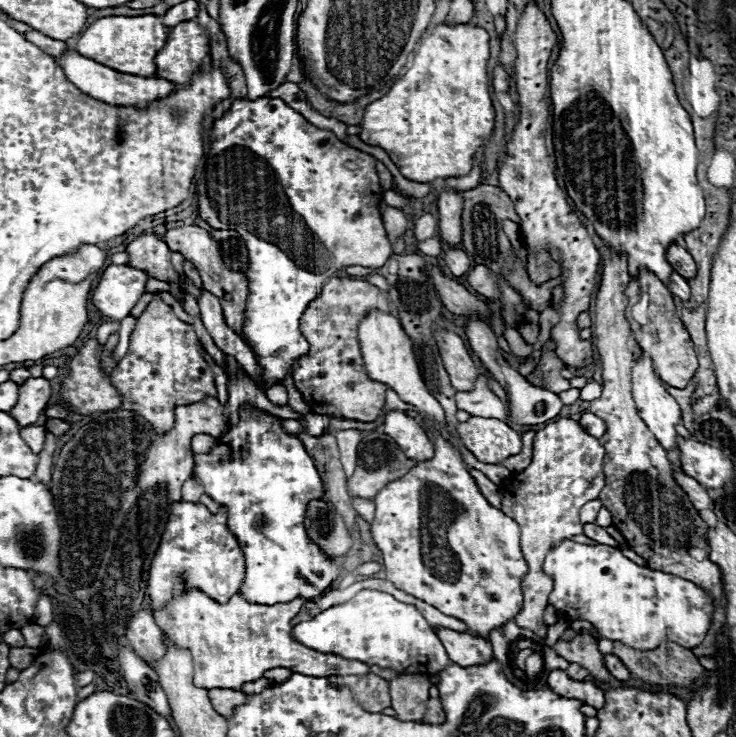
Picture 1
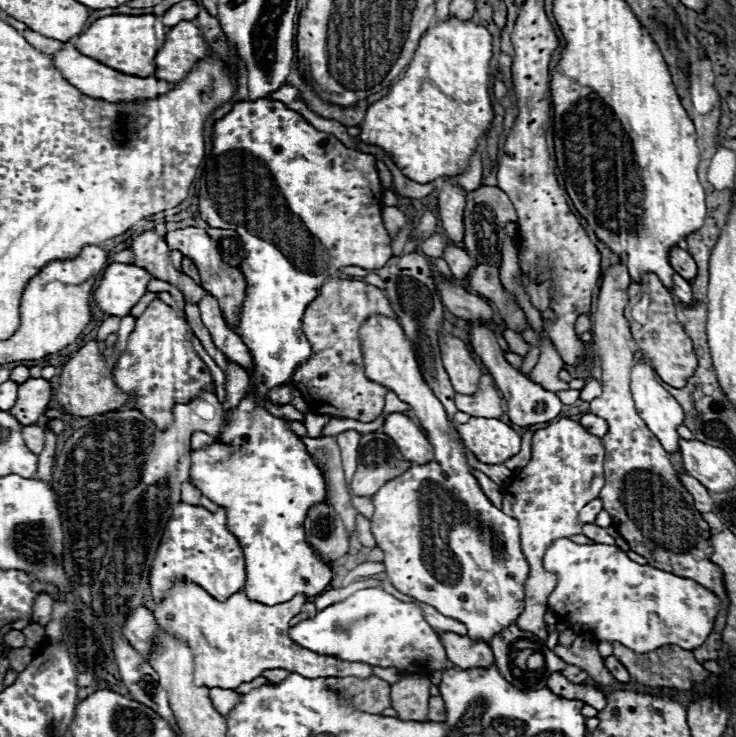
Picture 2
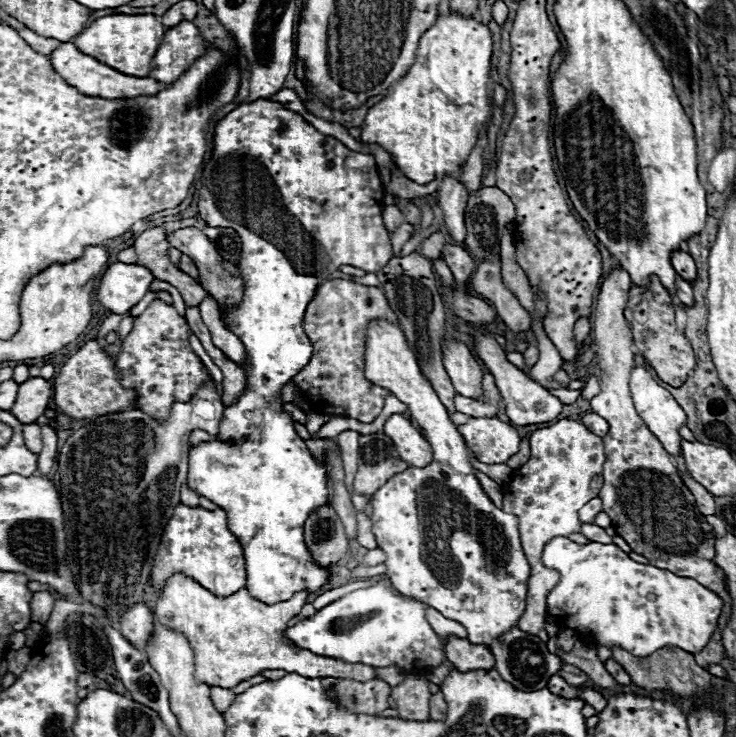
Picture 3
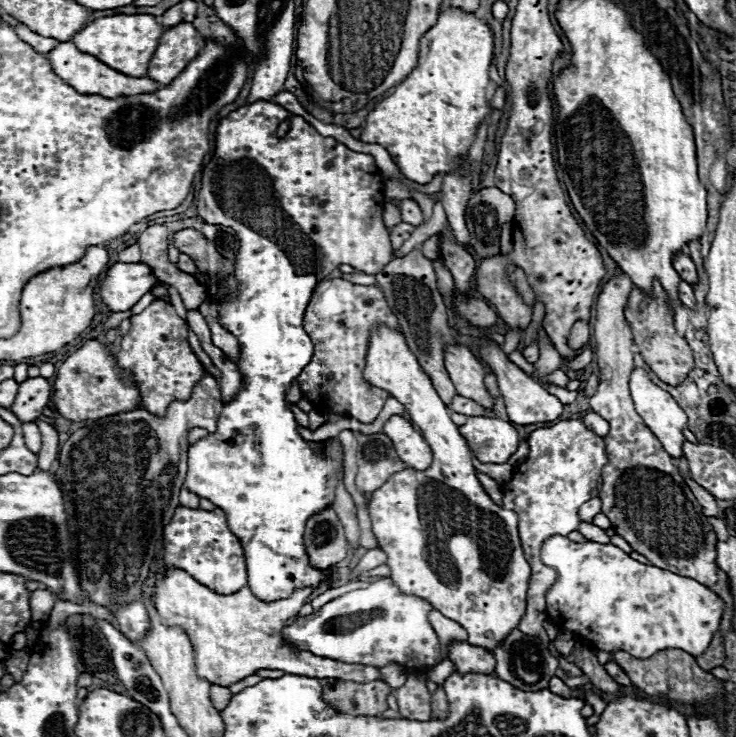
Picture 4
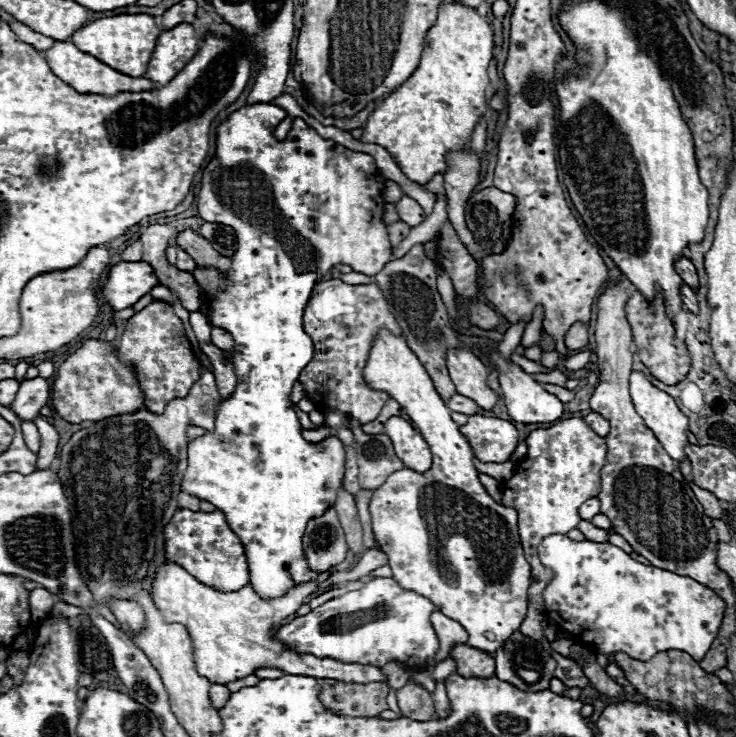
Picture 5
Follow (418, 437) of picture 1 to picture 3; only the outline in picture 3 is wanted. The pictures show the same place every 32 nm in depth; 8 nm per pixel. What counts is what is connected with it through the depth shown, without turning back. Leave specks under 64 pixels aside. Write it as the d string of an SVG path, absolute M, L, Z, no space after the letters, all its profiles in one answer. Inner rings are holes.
M392 414L384 424L384 434L394 440L394 446L400 452L402 460L410 466L424 468L432 462L432 446L406 416Z

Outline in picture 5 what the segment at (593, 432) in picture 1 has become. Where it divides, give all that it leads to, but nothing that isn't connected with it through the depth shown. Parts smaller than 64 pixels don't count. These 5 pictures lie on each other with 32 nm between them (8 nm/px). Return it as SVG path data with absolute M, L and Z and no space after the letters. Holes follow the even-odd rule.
M590 412L588 416L584 416L584 422L598 434L598 436L606 436L610 426L608 426L608 420L602 418L598 412Z

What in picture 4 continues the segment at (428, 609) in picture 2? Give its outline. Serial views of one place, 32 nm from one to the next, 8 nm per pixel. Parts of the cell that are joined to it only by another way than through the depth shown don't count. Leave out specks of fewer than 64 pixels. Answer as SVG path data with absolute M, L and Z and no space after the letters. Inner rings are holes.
M430 610L428 612L428 620L432 624L432 628L436 630L438 638L440 638L440 644L442 644L442 656L446 656L446 646L452 642L452 640L466 640L468 634L466 630L456 624L454 620L448 620L446 616L442 616L440 612L436 610Z

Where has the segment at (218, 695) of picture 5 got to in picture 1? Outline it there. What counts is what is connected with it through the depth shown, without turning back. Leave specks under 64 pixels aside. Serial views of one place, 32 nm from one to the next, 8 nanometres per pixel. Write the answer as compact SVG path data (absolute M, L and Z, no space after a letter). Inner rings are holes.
M214 688L208 692L208 696L216 712L220 712L224 718L230 718L236 706L242 706L248 702L248 694L240 690L228 690L228 688Z

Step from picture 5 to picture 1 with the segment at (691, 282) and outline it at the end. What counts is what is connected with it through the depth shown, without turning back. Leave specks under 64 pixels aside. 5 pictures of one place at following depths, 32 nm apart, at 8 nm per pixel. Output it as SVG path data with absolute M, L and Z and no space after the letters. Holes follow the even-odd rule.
M670 244L666 250L666 258L672 264L672 268L676 272L680 272L684 278L694 276L696 274L696 264L694 258L690 256L690 252L686 248L682 248L680 244Z

